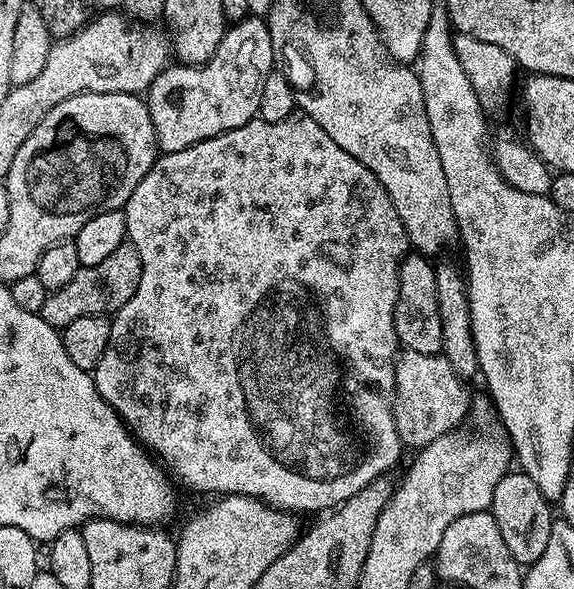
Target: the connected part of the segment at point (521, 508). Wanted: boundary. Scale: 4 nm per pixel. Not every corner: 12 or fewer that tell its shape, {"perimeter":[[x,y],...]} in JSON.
{"perimeter":[[531,475],[495,483],[491,512],[528,567],[543,555],[554,506]]}

